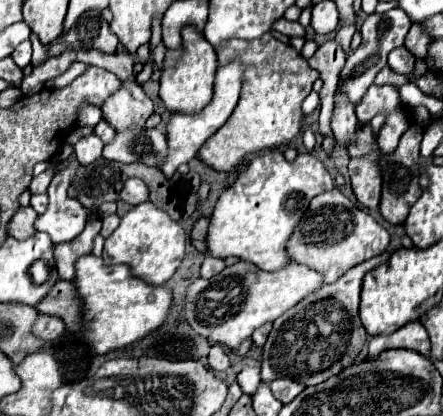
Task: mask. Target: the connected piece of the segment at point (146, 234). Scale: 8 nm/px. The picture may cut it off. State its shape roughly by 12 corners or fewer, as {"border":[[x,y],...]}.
{"border":[[143,202],[105,240],[107,266],[163,286],[187,236]]}

